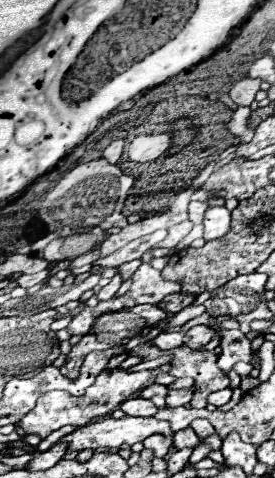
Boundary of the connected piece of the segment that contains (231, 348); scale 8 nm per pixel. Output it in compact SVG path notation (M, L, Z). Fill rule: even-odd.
M217 330L221 334L221 356L217 360L219 368L223 372L229 372L233 364L241 360L246 360L255 368L259 367L259 361L254 360L255 350L251 348L251 340L241 332L241 330ZM254 360L254 362L252 361Z

